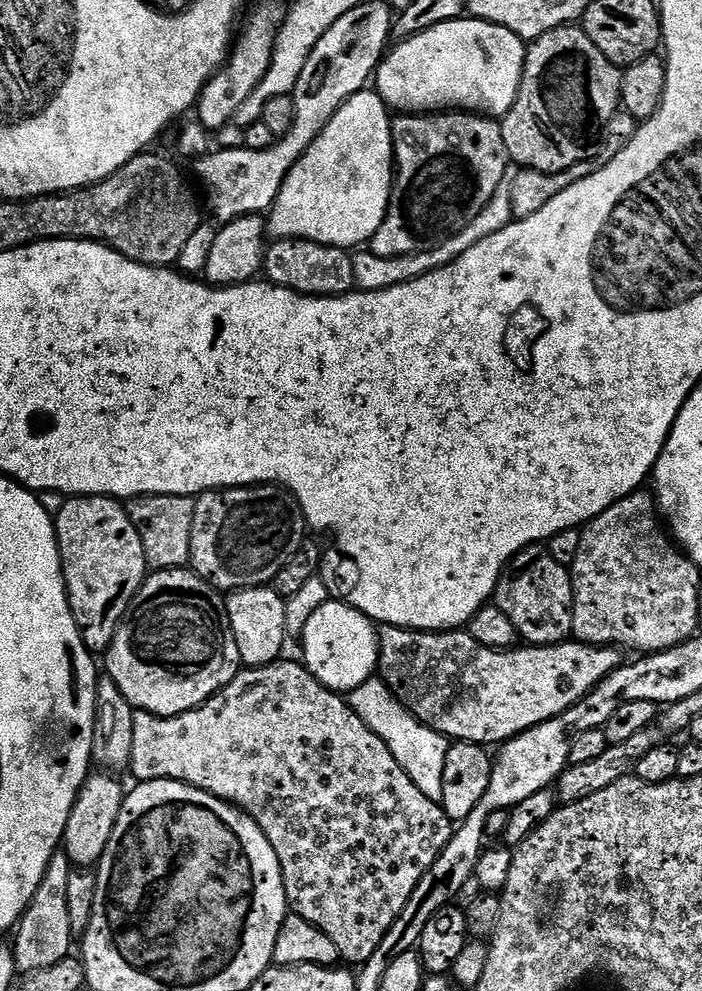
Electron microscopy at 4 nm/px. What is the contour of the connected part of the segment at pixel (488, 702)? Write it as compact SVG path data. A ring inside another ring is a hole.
M385 624L377 629L377 640L378 674L396 699L435 732L441 732L443 736L456 742L468 741L481 746L503 745L504 741L512 740L518 734L552 720L555 716L561 716L592 693L622 663L621 649L616 646L565 642L545 648L487 648L474 642L473 636L466 630L422 632Z

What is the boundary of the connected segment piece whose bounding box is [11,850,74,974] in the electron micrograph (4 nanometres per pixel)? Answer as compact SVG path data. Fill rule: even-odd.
M58 850L50 858L50 866L46 866L46 874L42 878L42 882L38 886L38 890L34 894L34 898L28 903L28 909L24 911L23 916L20 917L20 922L18 927L15 929L14 937L16 936L16 944L11 945L12 955L16 958L16 967L21 973L27 974L33 972L34 970L46 970L46 966L54 966L54 962L62 962L62 958L66 958L73 951L72 943L74 943L74 937L72 931L70 930L70 914L66 911L66 885L68 885L70 874L72 873L73 865L69 864L68 856L63 850Z

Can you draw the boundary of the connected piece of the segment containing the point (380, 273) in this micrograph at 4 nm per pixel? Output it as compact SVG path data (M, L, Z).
M504 176L502 182L498 186L498 190L494 190L494 198L490 198L490 202L486 202L482 214L478 214L478 218L474 218L474 222L470 222L470 226L466 226L466 230L454 234L454 238L442 242L436 248L432 248L428 252L415 252L409 256L382 258L378 254L371 252L371 250L357 251L355 255L352 256L354 278L356 279L355 287L361 292L386 290L390 286L408 284L411 280L418 278L422 274L433 272L442 266L446 266L450 262L454 262L459 256L466 254L466 250L470 250L470 246L482 242L482 238L494 234L498 230L505 228L506 225L512 223L514 219L512 207L510 206L512 187L514 187L512 176Z

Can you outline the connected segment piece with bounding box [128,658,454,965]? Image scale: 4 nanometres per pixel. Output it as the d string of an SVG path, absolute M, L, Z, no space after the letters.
M281 658L276 663L261 668L244 668L206 703L198 708L191 708L180 716L154 716L143 710L134 711L134 750L130 750L128 768L130 773L132 772L133 781L183 780L185 784L203 788L204 791L212 793L230 805L239 805L242 811L260 827L262 834L266 834L270 846L274 846L274 854L278 854L289 909L295 915L306 918L306 922L318 926L318 930L322 930L322 934L326 934L326 938L330 938L330 942L338 946L341 961L349 965L364 964L376 956L382 938L386 938L398 914L402 914L410 894L414 894L426 870L434 866L434 862L450 842L454 831L454 823L444 813L441 805L426 798L426 794L422 794L422 790L414 786L410 774L402 770L394 754L390 754L386 742L382 742L382 738L378 738L378 734L374 734L370 726L366 726L366 722L358 718L358 714L349 706L347 699L341 693L333 692L331 688L319 684L314 674L310 674L303 663L296 661L295 664L287 658Z

